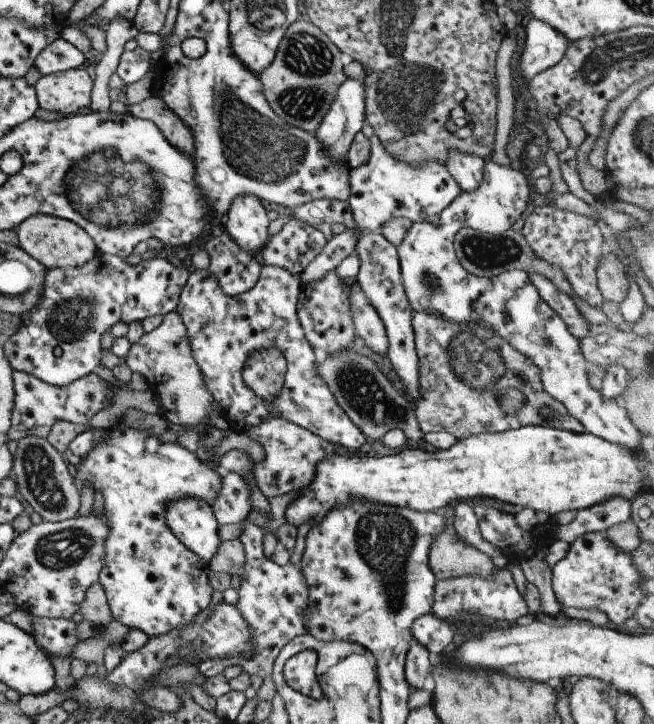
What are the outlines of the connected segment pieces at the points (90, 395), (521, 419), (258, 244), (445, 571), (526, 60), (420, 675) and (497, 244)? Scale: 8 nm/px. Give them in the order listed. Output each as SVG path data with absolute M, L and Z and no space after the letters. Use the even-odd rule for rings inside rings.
M15 371L12 374L12 387L14 399L7 436L8 440L16 442L29 435L45 439L49 429L57 421L89 427L93 415L106 409L112 398L112 386L92 372L60 387L47 384L27 373Z
M414 312L411 319L414 334L414 345L418 362L418 397L414 403L416 419L420 431L448 432L456 439L476 435L483 432L502 433L509 429L518 429L527 425L546 425L554 429L572 433L585 433L583 425L575 420L559 401L551 398L542 387L538 368L524 354L516 351L507 340L494 337L491 330L482 324L474 323L464 327L462 324L446 321L441 317L427 313ZM515 387L526 398L526 403L512 415L505 415L498 407L499 388ZM542 406L548 406L553 412L552 419L544 419L539 414Z
M239 195L231 201L221 223L232 241L243 252L257 256L256 258L269 238L265 212L256 196Z
M445 506L440 513L446 523L428 550L428 565L434 576L437 579L489 577L497 567L484 552L458 539L453 524L454 509Z
M531 17L525 26L525 46L523 46L523 52L519 57L517 70L515 75L519 75L520 82L526 83L528 81L522 81L524 79L529 80L532 76L535 76L538 72L544 71L551 65L558 63L563 58L564 52L567 47L572 43L568 38L565 38L563 34L557 32L554 28L551 28L547 23L537 20L535 17Z
M412 638L404 660L404 677L411 691L422 689L423 680L427 678L432 664L427 649Z
M461 228L453 237L453 248L459 264L469 273L478 277L491 277L507 271L524 271L527 274L545 275L560 291L572 296L572 288L557 267L538 259L520 231L507 229L500 234L490 235L470 228Z

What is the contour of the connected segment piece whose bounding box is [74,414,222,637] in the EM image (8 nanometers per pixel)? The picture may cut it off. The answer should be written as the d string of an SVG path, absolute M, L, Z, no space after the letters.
M123 414L120 416L120 420L109 425L106 424L106 429L103 433L100 432L100 436L96 437L96 444L94 448L87 454L86 457L76 466L77 472L74 480L79 482L85 482L90 484L94 491L99 490L103 495L104 510L103 516L105 516L106 523L109 527L108 535L104 542L104 565L101 568L98 583L103 587L106 601L110 610L112 620L121 622L125 626L132 629L140 630L144 632L148 637L162 635L168 633L171 629L182 628L184 625L189 625L193 621L193 616L203 610L207 604L209 604L209 598L211 596L212 588L208 585L207 575L208 566L198 556L195 556L190 550L187 550L170 531L170 528L166 525L164 519L164 508L167 503L173 503L174 500L183 499L187 497L195 497L207 501L208 504L211 499L214 499L215 495L218 495L218 486L220 485L221 470L217 470L201 462L195 454L187 452L183 448L179 447L176 442L174 443L162 443L158 442L157 436L146 436L141 432L138 432L132 428L127 428L124 425Z

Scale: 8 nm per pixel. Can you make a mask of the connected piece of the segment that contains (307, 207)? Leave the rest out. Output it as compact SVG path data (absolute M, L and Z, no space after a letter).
M315 199L291 208L292 217L307 225L340 222L347 231L354 230L354 220L347 201L337 199Z

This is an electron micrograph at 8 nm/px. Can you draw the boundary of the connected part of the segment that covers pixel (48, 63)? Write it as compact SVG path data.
M59 37L37 54L33 66L42 75L55 74L67 69L83 66L84 54L81 54L72 44Z

